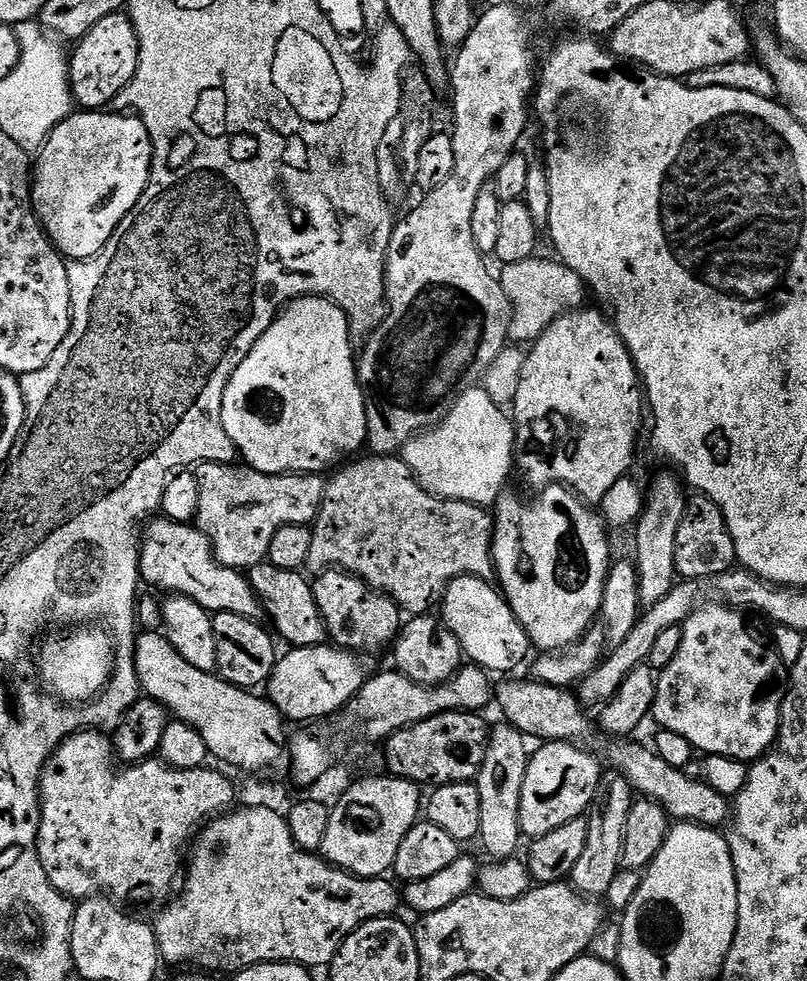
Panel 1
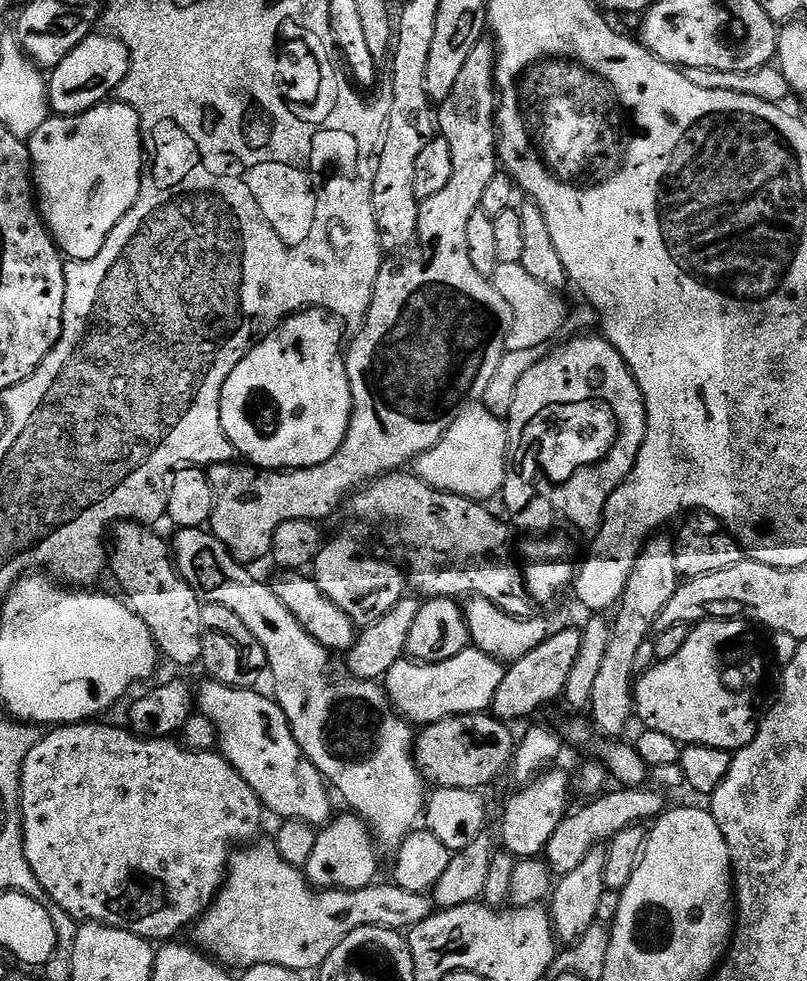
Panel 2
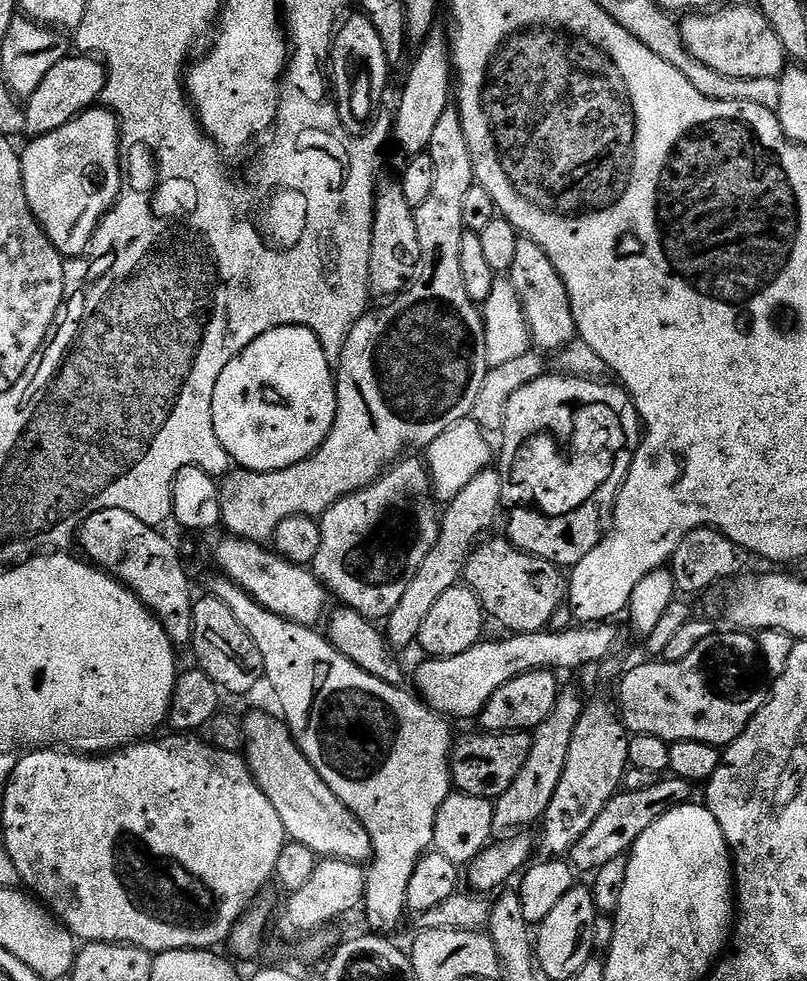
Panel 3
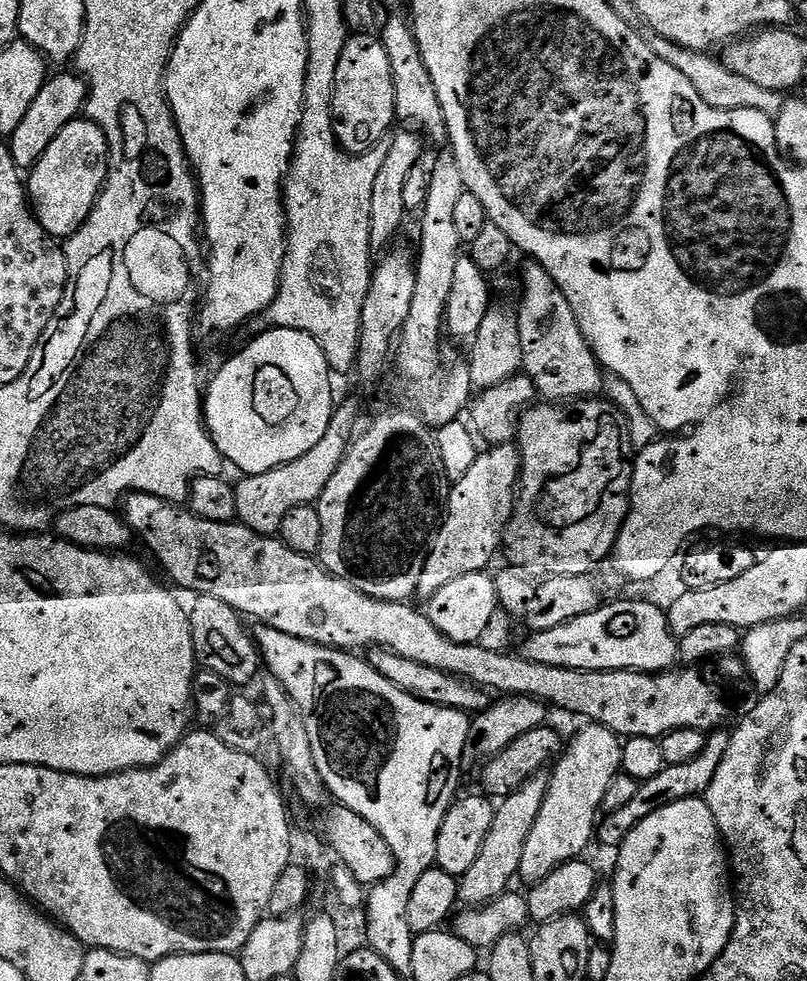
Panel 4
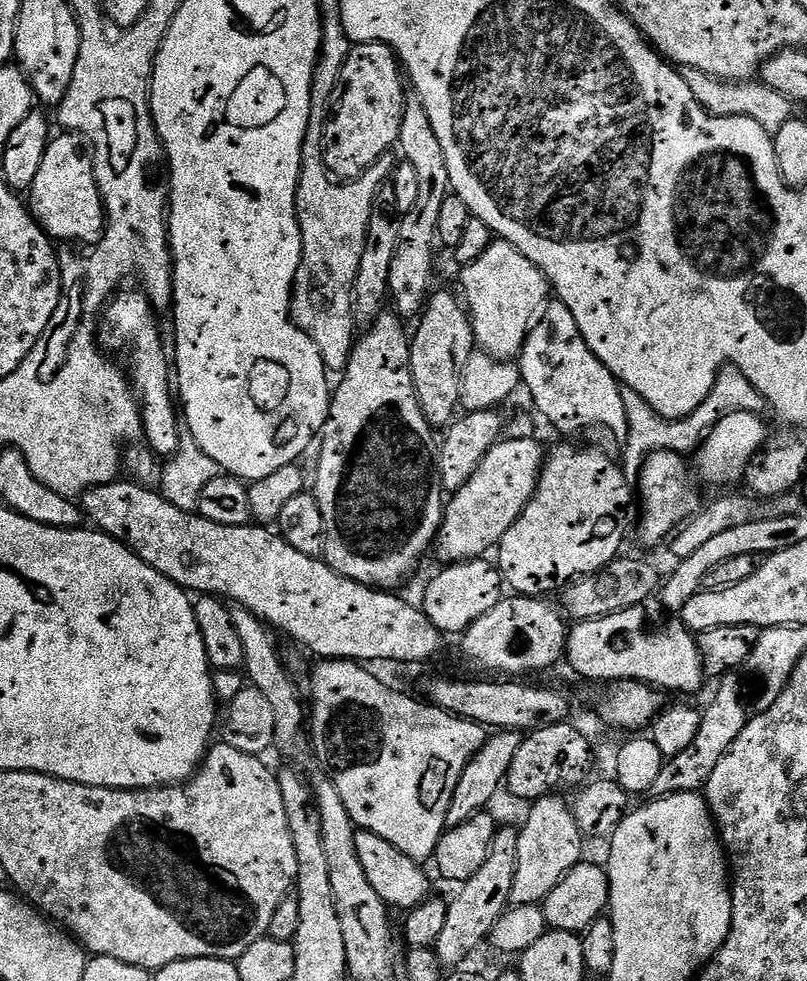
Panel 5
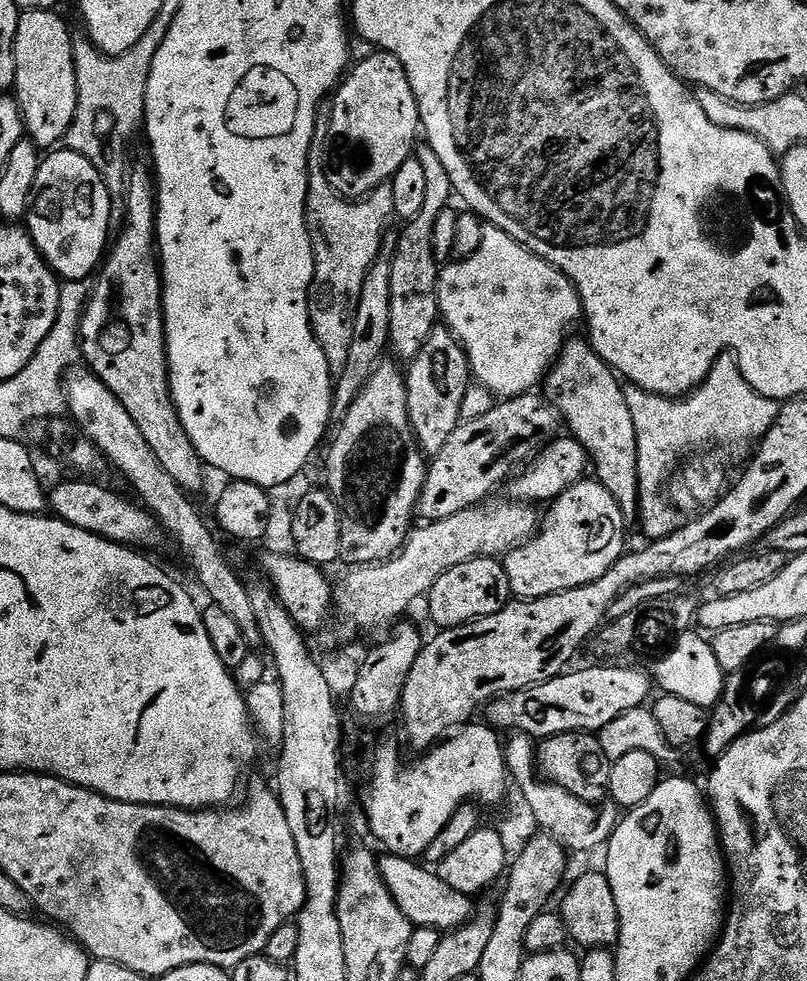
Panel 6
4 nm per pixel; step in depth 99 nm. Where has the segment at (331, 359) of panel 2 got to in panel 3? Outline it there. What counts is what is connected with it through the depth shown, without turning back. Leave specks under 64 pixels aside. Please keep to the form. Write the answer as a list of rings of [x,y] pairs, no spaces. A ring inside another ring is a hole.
[[[276,328],[266,336],[260,336],[241,356],[236,356],[226,370],[222,370],[222,378],[218,378],[218,386],[214,390],[214,434],[218,434],[218,442],[228,451],[229,457],[239,467],[249,468],[252,472],[277,472],[283,468],[294,466],[306,457],[312,456],[320,449],[324,439],[336,421],[336,378],[333,361],[328,359],[326,350],[320,339],[309,328]]]

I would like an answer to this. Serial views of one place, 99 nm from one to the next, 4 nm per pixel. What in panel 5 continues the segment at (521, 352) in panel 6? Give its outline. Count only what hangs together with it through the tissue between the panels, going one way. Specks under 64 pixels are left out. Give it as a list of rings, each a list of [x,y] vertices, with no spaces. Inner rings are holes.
[[[499,238],[493,239],[482,258],[478,258],[473,264],[463,265],[461,272],[464,273],[460,276],[459,291],[468,314],[472,317],[472,332],[476,335],[476,344],[496,360],[515,361],[524,349],[528,331],[550,300],[550,285],[544,272],[538,270],[538,266],[534,266],[534,262],[530,262],[530,258],[526,258],[526,254],[519,252],[513,244],[507,244]]]

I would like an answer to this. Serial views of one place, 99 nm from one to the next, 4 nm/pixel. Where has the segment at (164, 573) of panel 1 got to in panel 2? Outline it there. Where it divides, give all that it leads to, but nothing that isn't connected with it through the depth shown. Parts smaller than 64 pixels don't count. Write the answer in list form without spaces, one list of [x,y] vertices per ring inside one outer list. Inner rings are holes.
[[[182,528],[175,533],[176,541],[171,541],[170,547],[174,557],[176,569],[180,571],[180,576],[189,584],[194,590],[194,594],[204,604],[213,604],[214,606],[226,606],[226,610],[234,610],[234,614],[238,614],[238,618],[242,618],[242,623],[246,626],[246,630],[250,630],[250,634],[254,634],[254,638],[258,638],[258,642],[262,646],[262,650],[266,650],[266,658],[268,659],[268,672],[270,673],[270,680],[276,683],[276,692],[274,691],[274,699],[280,705],[281,710],[286,714],[286,718],[292,727],[294,738],[298,742],[300,751],[304,759],[312,763],[316,769],[323,774],[325,781],[333,789],[340,791],[340,796],[349,804],[347,806],[353,813],[364,820],[369,829],[374,833],[377,841],[381,845],[384,844],[389,850],[395,850],[400,847],[401,842],[410,835],[417,827],[416,824],[421,823],[422,817],[426,812],[426,781],[420,774],[420,769],[416,766],[414,759],[414,728],[407,720],[401,718],[393,708],[391,702],[388,700],[388,693],[384,691],[383,687],[374,680],[357,680],[347,674],[341,676],[332,676],[332,664],[330,653],[328,649],[323,648],[318,642],[314,642],[314,638],[310,638],[310,634],[306,634],[306,630],[302,630],[302,626],[298,622],[298,618],[294,618],[294,614],[290,614],[290,610],[286,610],[286,606],[282,606],[282,602],[278,598],[275,587],[271,583],[263,584],[258,577],[252,573],[240,561],[235,560],[226,550],[226,546],[219,540],[217,536],[213,536],[211,531],[204,528]]]

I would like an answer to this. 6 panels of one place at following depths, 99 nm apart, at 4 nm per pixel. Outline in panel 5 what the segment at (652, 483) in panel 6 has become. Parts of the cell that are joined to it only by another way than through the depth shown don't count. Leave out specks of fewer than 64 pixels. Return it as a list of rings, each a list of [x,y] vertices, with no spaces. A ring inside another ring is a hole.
[[[725,364],[716,378],[716,385],[710,390],[710,394],[690,415],[680,420],[665,420],[659,416],[635,390],[621,387],[622,406],[626,406],[626,420],[628,422],[628,439],[624,447],[624,460],[622,467],[625,473],[636,474],[643,468],[645,460],[653,452],[679,452],[692,454],[704,443],[704,437],[711,432],[718,421],[735,412],[755,412],[764,414],[769,411],[768,402],[758,389],[732,364]],[[689,452],[689,453],[688,453]]]

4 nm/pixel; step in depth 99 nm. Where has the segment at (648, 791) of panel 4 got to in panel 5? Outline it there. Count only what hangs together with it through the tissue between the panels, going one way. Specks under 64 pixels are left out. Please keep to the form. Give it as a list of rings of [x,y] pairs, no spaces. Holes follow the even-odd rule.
[[[728,673],[721,677],[719,688],[708,708],[702,714],[702,726],[699,727],[698,737],[682,754],[671,757],[665,763],[662,774],[654,782],[651,790],[653,797],[673,796],[674,794],[686,794],[687,792],[703,791],[709,782],[710,775],[714,772],[718,762],[729,752],[730,746],[737,741],[738,735],[748,725],[749,712],[746,712],[742,700],[742,680],[739,673]]]

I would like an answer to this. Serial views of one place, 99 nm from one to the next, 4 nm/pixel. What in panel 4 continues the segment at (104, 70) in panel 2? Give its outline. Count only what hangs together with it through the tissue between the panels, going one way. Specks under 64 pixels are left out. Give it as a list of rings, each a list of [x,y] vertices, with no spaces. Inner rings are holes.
[[[69,72],[45,79],[42,90],[38,90],[38,98],[34,98],[34,102],[30,102],[30,110],[26,110],[26,118],[22,118],[18,130],[14,130],[10,137],[12,157],[17,168],[31,170],[46,146],[50,146],[60,131],[85,111],[89,87],[79,75]]]

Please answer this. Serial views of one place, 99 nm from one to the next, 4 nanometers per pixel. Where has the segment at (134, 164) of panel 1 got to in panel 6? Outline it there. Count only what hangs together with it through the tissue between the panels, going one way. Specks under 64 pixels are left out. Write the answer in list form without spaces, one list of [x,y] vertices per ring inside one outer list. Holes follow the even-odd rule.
[[[71,150],[60,151],[49,151],[41,159],[38,178],[34,178],[32,187],[32,201],[28,204],[26,213],[26,227],[32,235],[32,241],[43,254],[44,261],[52,267],[61,281],[84,282],[99,269],[109,247],[108,227],[112,224],[114,196],[100,176],[100,171],[85,156]]]

